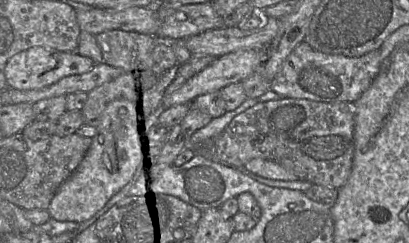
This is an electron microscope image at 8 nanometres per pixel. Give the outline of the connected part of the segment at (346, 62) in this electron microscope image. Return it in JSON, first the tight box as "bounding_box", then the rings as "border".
{"bounding_box":[271,41,380,102],"border":[[[302,41],[288,55],[272,82],[271,91],[282,97],[309,99],[318,102],[357,101],[370,87],[380,70],[380,49],[360,57],[325,54]]]}

